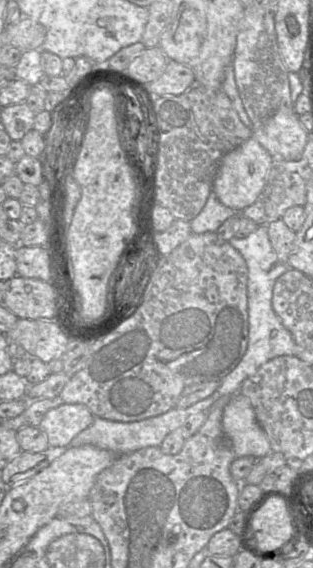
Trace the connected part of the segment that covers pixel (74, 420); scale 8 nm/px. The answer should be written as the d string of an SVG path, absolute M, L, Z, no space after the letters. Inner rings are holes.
M63 404L50 409L38 427L46 434L50 447L67 447L73 438L93 423L94 417L84 404Z

